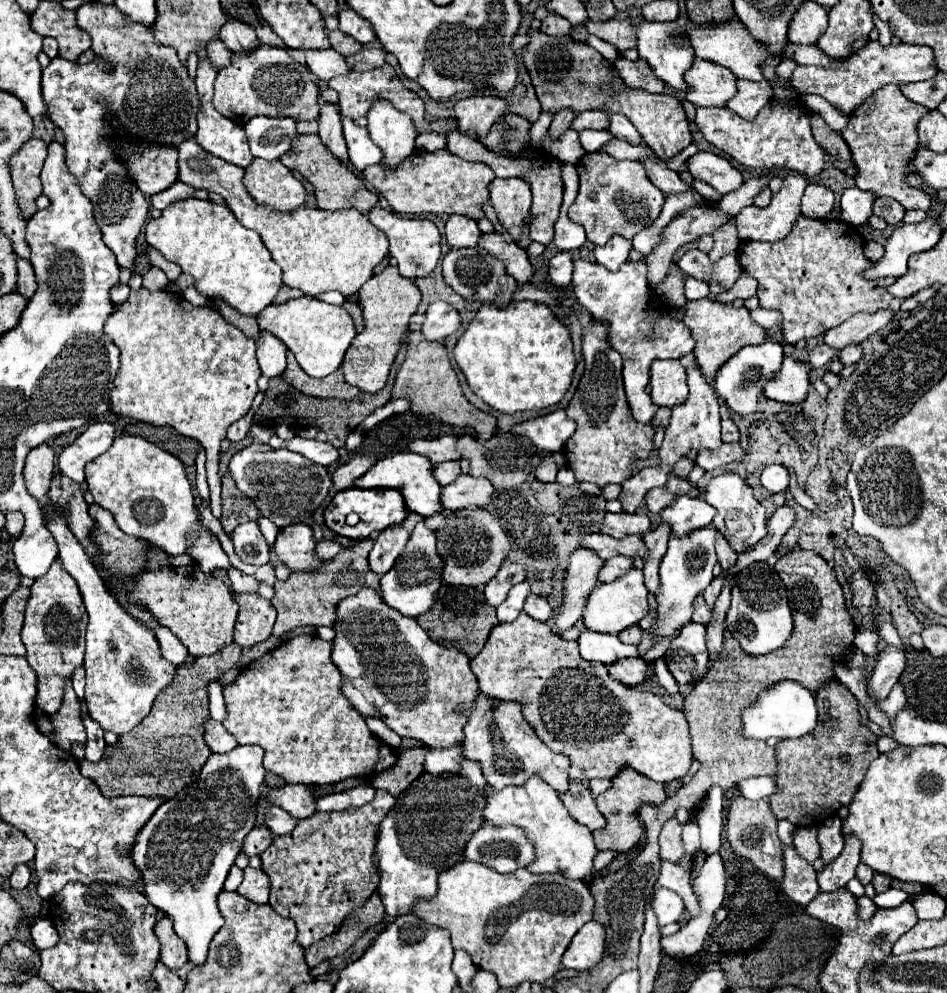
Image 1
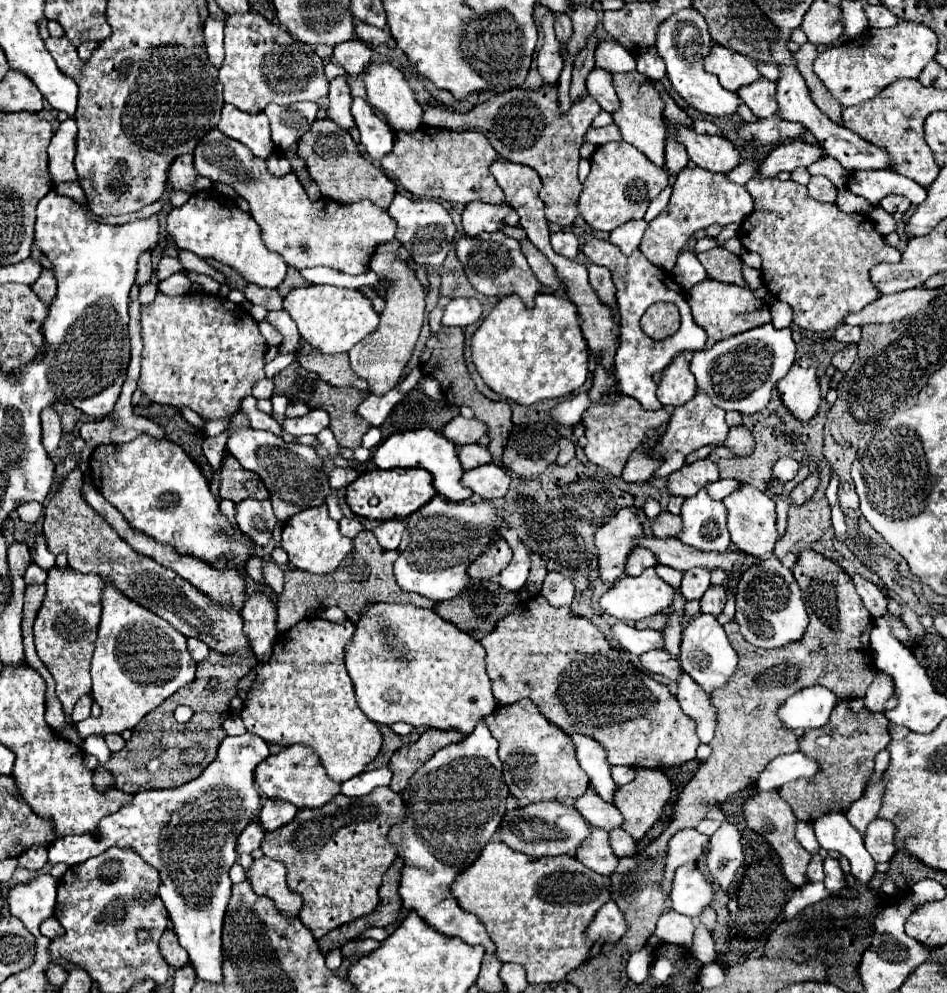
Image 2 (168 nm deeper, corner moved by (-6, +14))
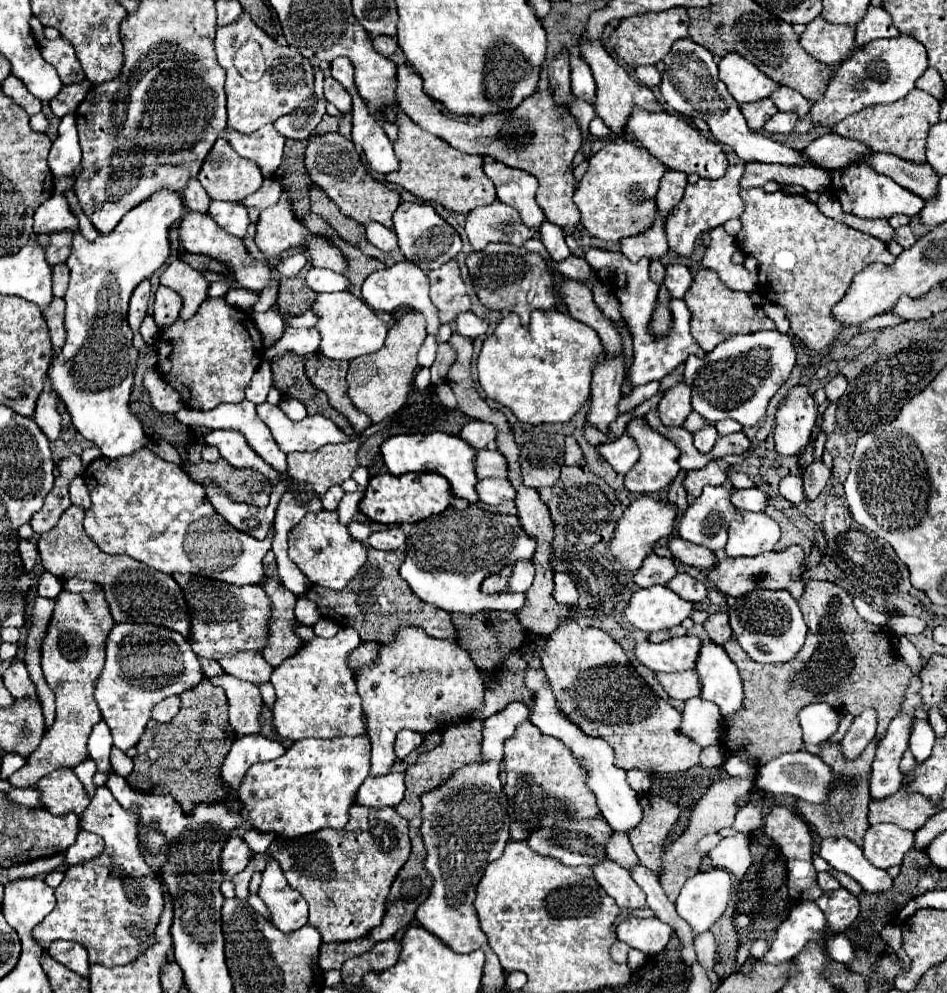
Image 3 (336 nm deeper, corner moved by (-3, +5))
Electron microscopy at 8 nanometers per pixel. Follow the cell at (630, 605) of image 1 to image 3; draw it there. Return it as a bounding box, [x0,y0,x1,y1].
[624,585,700,633]

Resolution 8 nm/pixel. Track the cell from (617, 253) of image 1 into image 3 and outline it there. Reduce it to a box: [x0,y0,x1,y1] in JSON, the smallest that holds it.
[620,210,668,261]

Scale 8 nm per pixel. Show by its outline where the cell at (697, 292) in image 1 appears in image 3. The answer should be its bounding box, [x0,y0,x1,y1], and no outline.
[664,263,694,299]

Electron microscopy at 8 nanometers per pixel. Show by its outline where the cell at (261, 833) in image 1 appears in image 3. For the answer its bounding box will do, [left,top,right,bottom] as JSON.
[222,835,252,877]

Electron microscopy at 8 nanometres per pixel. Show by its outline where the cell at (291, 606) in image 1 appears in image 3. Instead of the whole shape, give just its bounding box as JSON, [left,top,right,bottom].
[300,547,456,643]

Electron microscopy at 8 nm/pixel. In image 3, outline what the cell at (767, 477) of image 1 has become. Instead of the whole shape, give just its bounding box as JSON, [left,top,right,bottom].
[778,475,806,505]

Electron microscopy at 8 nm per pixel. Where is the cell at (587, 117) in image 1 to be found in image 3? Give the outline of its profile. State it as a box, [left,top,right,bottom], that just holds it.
[398,65,582,229]

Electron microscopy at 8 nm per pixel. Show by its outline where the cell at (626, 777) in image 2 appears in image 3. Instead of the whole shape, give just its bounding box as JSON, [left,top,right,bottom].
[628,771,650,793]

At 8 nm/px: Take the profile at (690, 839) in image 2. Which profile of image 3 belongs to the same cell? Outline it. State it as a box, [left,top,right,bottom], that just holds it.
[696,833,722,853]

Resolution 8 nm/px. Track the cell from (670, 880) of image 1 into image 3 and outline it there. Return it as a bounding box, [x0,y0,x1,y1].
[694,931,716,971]

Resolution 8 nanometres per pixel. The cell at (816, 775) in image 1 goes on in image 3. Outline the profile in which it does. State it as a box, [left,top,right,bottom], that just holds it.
[796,739,876,847]

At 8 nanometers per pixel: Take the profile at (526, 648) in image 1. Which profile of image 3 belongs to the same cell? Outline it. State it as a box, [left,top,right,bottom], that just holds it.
[478,617,702,773]

